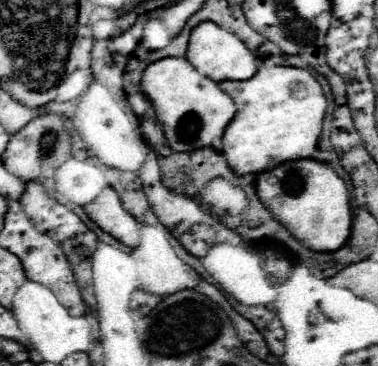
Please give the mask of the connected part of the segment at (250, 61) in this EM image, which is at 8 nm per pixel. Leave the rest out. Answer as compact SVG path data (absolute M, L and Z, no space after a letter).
M200 22L192 32L188 40L186 60L204 76L212 78L214 82L222 80L248 80L258 70L260 60L236 38L232 32L216 26L214 22Z

